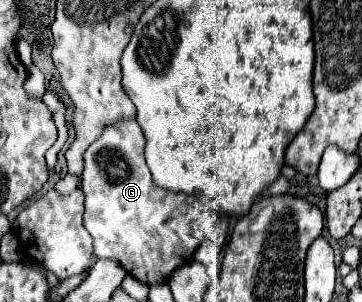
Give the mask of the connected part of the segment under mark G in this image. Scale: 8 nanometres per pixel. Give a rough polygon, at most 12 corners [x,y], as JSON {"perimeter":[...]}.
{"perimeter":[[134,118],[84,152],[94,254],[166,282],[200,200],[154,186]]}

